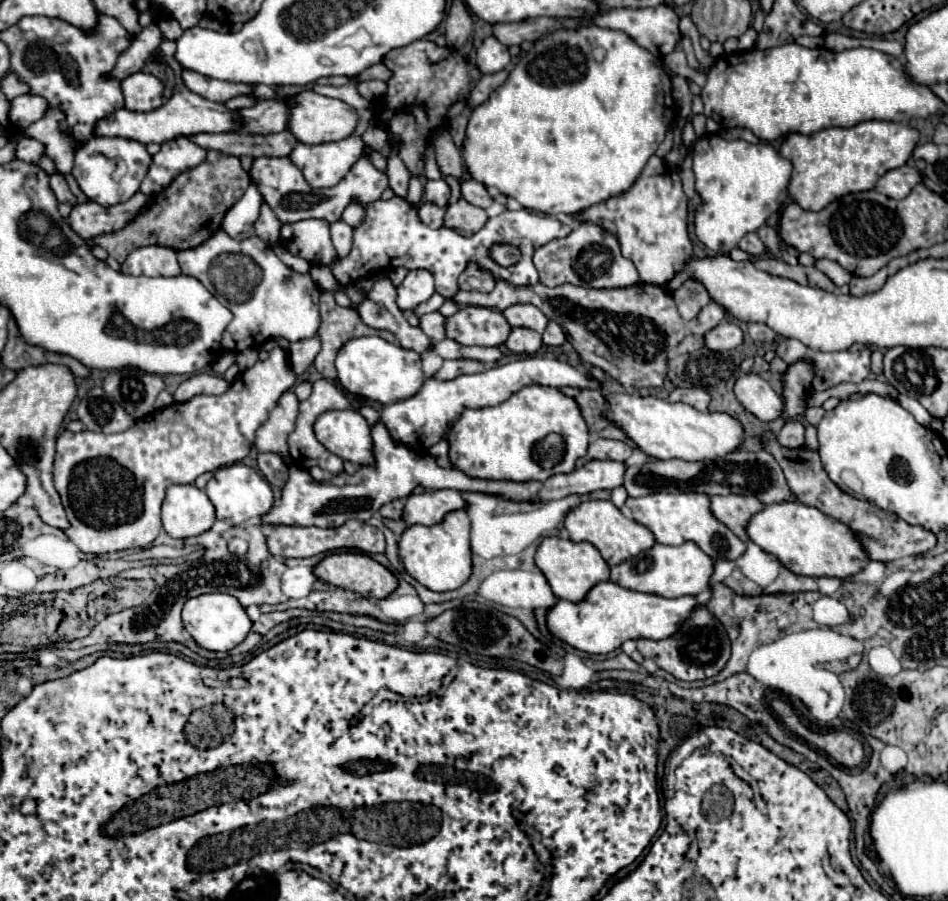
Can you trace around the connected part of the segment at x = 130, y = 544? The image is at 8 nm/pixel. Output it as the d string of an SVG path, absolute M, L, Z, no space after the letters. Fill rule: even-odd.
M275 347L271 353L269 353L269 359L267 361L257 361L251 369L247 371L241 371L241 381L233 381L229 385L229 389L223 393L223 395L195 395L193 399L189 399L187 403L173 403L161 411L153 411L149 413L147 417L135 421L133 427L129 427L129 431L123 431L123 433L117 433L117 435L101 435L101 433L93 433L93 431L79 431L79 433L71 433L71 431L63 431L59 437L57 437L57 455L55 455L55 489L61 497L61 503L65 507L65 513L67 513L67 519L69 519L69 527L65 531L65 535L69 537L69 541L73 541L83 553L89 553L89 555L103 555L103 553L115 553L115 551L123 551L123 549L141 549L141 547L147 547L153 543L153 539L161 533L161 503L163 503L163 497L165 497L165 489L167 485L171 483L193 483L201 473L205 471L215 471L219 467L225 467L225 465L231 465L231 463L237 463L241 459L245 459L253 447L253 439L255 439L255 431L261 427L261 423L269 417L269 411L275 407L277 399L289 391L293 385L295 385L295 373L291 371L289 363L287 363L287 353L281 349L281 347ZM113 465L121 465L125 469L113 469Z

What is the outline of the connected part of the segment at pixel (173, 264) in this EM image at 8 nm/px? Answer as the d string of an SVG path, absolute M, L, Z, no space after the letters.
M141 247L133 251L121 265L121 273L147 277L175 277L181 275L175 251L169 247Z

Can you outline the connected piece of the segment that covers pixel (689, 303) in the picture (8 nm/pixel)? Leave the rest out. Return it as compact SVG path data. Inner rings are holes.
M685 281L679 291L673 293L673 299L679 307L679 315L683 317L683 321L689 321L693 317L697 317L697 313L711 301L707 289L697 283L697 281ZM677 295L679 295L679 301L677 301Z

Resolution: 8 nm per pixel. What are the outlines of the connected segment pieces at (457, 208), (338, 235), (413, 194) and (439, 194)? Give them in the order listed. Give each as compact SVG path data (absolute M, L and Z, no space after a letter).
M459 199L457 203L449 205L445 211L445 227L461 231L465 235L477 233L487 221L487 213L481 207L475 207L467 203L465 199Z
M337 221L331 225L331 241L339 253L339 259L347 257L353 243L353 229L345 221Z
M411 177L406 200L412 205L418 205L421 203L421 197L423 197L423 183L418 177Z
M445 179L427 181L427 185L425 185L425 201L427 201L427 203L435 203L435 205L439 205L439 207L447 207L449 187L447 187Z

